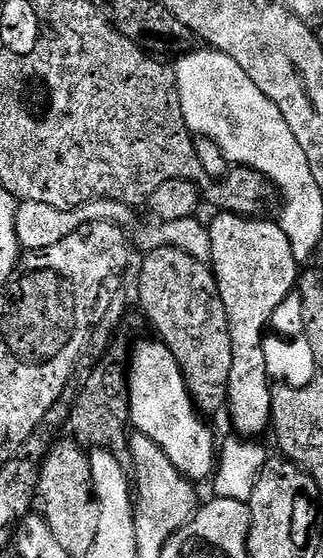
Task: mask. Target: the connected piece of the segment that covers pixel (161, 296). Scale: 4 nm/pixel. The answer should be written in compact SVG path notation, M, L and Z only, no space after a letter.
M170 246L150 250L144 255L145 263L141 266L141 279L137 282L137 294L141 297L141 306L149 317L151 325L157 329L156 337L165 343L165 347L175 356L189 386L189 395L193 404L202 415L210 416L216 410L226 409L229 400L229 381L231 380L231 332L223 300L219 296L217 280L212 269L206 263L187 256Z

